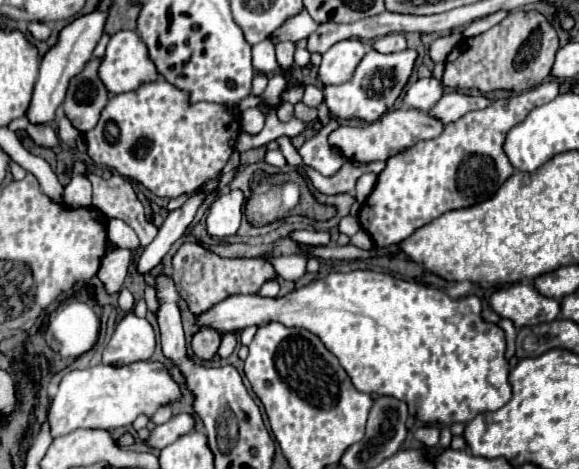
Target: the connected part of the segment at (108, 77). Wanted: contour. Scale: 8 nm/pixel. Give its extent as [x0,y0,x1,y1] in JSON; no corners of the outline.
[99,30,159,94]

